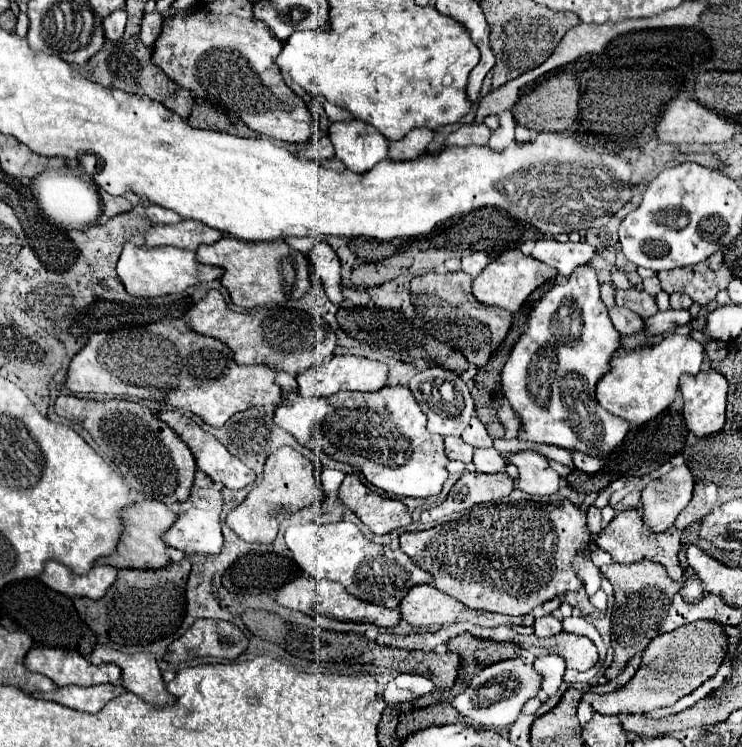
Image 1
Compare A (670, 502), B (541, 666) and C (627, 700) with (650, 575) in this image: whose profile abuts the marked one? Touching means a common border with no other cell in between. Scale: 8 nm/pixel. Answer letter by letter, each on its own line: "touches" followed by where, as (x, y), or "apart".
A: apart
B: apart
C: touches (649, 641)

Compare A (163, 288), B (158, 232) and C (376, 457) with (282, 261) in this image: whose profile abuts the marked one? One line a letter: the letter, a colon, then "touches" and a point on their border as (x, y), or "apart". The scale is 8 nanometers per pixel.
A: touches (210, 265)
B: touches (208, 244)
C: apart

